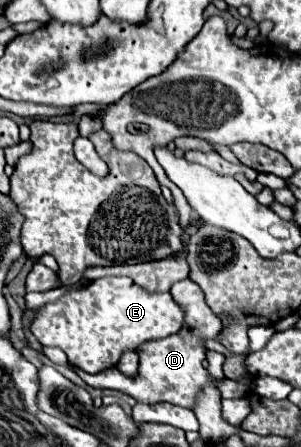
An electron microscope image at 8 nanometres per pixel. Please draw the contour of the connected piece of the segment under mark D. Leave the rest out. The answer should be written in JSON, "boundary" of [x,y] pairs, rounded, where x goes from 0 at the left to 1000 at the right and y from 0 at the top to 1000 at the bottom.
{"boundary":[[[595,631],[595,640],[575,640],[568,649],[575,671],[601,685],[615,720],[608,720],[608,738],[555,752],[555,756],[528,756],[528,761],[495,761],[475,765],[455,779],[462,792],[462,828],[449,841],[415,841],[402,837],[389,823],[362,823],[342,828],[336,837],[289,837],[269,832],[256,819],[229,814],[229,823],[289,859],[309,868],[369,868],[369,872],[395,872],[415,877],[429,886],[442,886],[455,899],[482,899],[482,904],[528,904],[528,899],[561,899],[581,908],[608,908],[608,913],[635,913],[661,872],[694,855],[694,837],[674,823],[674,801],[681,801],[681,774],[674,761],[681,756],[714,756],[741,725],[734,716],[701,698],[701,689],[681,676],[674,653],[661,649],[654,635],[641,631]]]}

